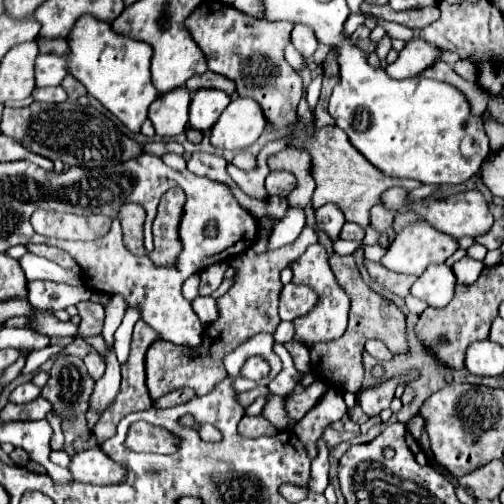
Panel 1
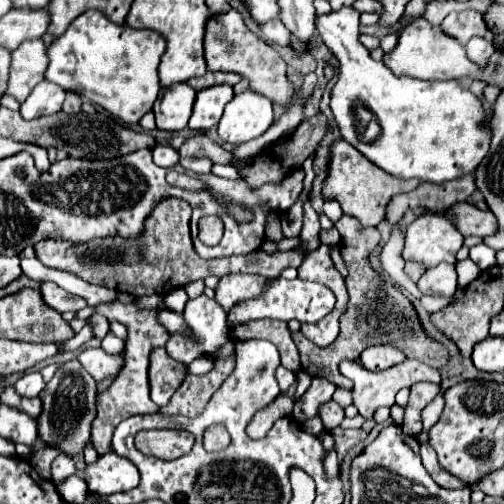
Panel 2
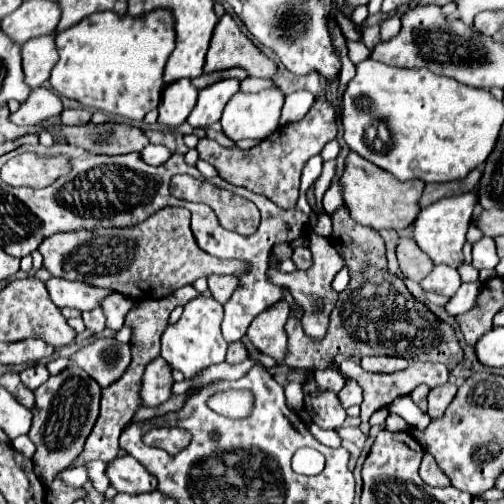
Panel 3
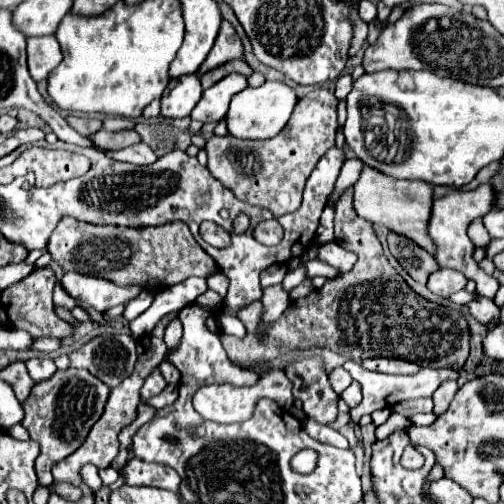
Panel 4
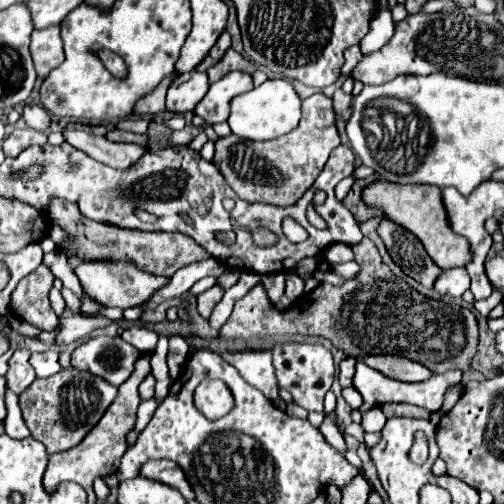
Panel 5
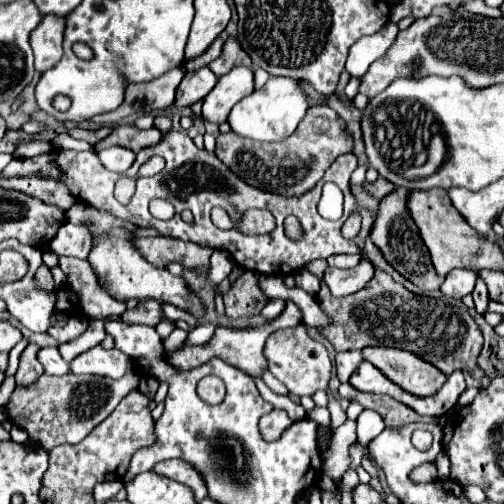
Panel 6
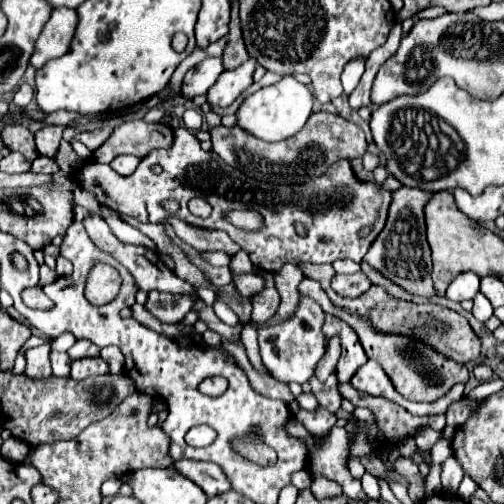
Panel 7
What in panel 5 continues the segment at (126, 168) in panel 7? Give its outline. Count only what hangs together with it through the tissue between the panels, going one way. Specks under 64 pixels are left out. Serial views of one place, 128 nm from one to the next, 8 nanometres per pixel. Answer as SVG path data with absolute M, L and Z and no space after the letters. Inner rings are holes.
M64 128L62 136L66 138L68 144L72 144L74 148L80 148L94 160L100 160L102 164L108 164L120 170L136 164L146 154L146 148L138 144L116 144L116 142L106 140L104 136L94 136L82 130Z

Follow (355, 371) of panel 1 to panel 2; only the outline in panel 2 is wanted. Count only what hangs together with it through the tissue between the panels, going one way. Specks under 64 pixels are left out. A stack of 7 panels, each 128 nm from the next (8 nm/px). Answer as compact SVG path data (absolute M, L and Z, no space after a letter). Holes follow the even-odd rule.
M342 216L336 222L336 228L342 234L340 254L342 254L342 260L346 262L346 268L348 268L346 286L348 286L350 302L348 302L344 316L340 318L340 336L330 346L320 348L320 346L312 344L302 332L292 332L292 338L300 350L302 368L310 376L322 376L322 378L330 380L332 384L336 384L338 388L350 390L352 380L348 380L340 374L338 364L342 360L358 360L360 352L368 346L374 346L374 344L392 344L392 346L396 344L396 348L400 348L406 358L416 358L432 368L444 366L448 360L448 350L424 334L424 330L418 322L418 316L416 316L412 304L408 302L408 298L404 298L396 288L392 288L388 282L384 282L370 268L368 254L378 246L380 232L376 228L362 228L360 222L352 216Z

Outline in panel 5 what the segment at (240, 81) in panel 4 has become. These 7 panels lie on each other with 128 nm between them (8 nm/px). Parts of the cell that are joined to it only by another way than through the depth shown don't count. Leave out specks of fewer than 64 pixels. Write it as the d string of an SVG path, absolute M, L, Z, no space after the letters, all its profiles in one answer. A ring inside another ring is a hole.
M230 72L210 86L206 96L194 108L194 114L204 118L206 124L224 122L230 114L230 100L238 94L252 90L252 76L244 72Z

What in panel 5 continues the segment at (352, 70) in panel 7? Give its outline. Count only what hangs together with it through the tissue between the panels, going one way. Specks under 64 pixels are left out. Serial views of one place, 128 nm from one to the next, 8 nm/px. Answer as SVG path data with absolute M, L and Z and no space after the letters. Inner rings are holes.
M378 10L370 22L370 32L360 40L362 54L380 50L392 38L392 34L394 34L394 20L390 16L390 10Z

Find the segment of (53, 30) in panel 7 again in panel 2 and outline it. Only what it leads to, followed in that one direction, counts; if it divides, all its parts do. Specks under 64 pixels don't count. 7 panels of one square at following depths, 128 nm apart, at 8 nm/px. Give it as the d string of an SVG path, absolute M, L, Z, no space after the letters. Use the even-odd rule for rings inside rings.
M28 40L12 52L12 64L8 74L6 94L24 102L34 86L44 80L44 68L48 66L46 46L42 40Z

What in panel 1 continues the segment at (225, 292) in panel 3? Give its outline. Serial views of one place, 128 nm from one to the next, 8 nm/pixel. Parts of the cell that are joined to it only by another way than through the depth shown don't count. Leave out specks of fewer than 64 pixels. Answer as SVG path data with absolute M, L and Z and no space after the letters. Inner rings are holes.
M304 226L300 236L274 252L256 254L252 248L242 254L231 257L228 260L230 266L238 268L234 286L216 300L218 304L218 318L204 328L200 348L188 348L188 346L176 346L172 342L156 340L146 352L146 386L152 400L158 400L160 396L178 390L178 388L192 388L198 396L210 394L224 378L226 368L222 358L230 354L236 346L240 346L248 336L258 332L274 332L280 324L278 318L278 294L282 290L280 282L280 270L286 268L292 260L296 260L310 244L318 242L316 230ZM288 342L286 348L292 354L294 364L296 364L296 368L300 368L300 372L306 374L306 372L312 370L310 368L310 352L308 352L308 348L304 348L302 344L296 344L296 342Z

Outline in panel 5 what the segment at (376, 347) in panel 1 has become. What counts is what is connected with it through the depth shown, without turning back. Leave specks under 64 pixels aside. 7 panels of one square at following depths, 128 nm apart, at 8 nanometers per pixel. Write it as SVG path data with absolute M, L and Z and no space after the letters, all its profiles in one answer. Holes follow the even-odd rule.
M364 356L362 362L368 364L370 368L376 368L388 378L402 380L402 382L420 382L432 374L422 364L404 360L402 356Z

